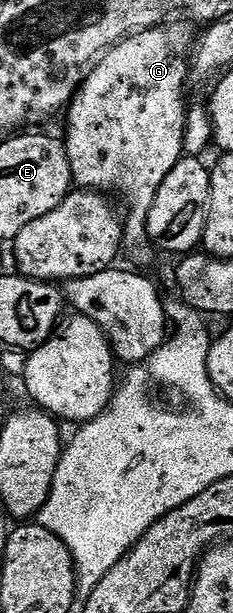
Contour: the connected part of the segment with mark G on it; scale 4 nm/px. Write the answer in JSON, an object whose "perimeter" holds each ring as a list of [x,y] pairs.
{"perimeter":[[[175,22],[167,24],[164,28],[144,30],[120,42],[87,72],[65,113],[67,116],[64,143],[73,183],[82,190],[103,194],[115,192],[122,199],[124,244],[138,256],[144,255],[152,248],[146,227],[158,188],[184,156],[182,147],[188,111],[186,79],[189,81],[192,76],[190,57],[196,43],[196,32],[193,30],[195,31],[189,23]]]}

